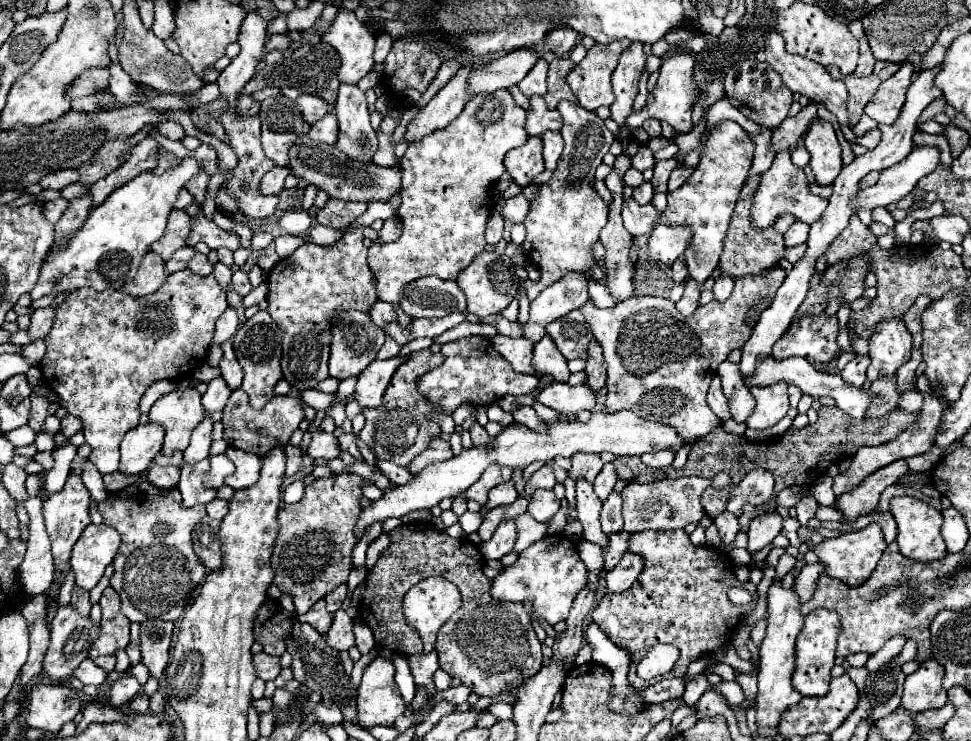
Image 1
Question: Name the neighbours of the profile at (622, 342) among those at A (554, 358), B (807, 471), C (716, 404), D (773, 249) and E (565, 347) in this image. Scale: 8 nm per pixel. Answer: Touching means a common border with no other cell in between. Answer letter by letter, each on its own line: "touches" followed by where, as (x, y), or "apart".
A: apart
B: touches (705, 435)
C: touches (707, 402)
D: touches (747, 274)
E: touches (586, 321)

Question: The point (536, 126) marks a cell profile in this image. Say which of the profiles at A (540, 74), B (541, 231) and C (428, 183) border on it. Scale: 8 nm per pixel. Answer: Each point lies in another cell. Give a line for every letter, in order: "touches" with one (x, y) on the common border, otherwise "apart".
A: touches (537, 95)
B: touches (561, 118)
C: touches (524, 123)

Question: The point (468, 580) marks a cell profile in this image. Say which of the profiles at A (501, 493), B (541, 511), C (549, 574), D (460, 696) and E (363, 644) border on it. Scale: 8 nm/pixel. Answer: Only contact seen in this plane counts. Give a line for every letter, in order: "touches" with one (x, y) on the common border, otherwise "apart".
A: apart
B: apart
C: touches (500, 599)
D: touches (468, 687)
E: touches (370, 628)

